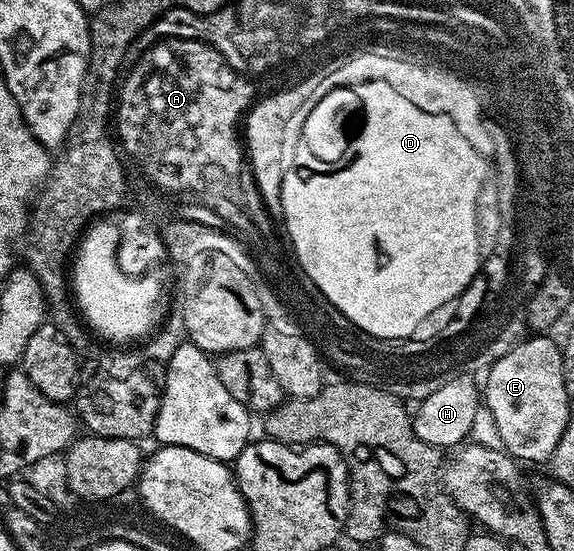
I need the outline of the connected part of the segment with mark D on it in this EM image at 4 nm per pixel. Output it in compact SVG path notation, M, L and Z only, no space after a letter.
M363 82L357 85L355 91L357 107L353 109L353 121L347 125L343 121L341 133L347 135L347 141L305 141L299 139L295 144L295 154L289 163L289 167L283 176L281 183L281 207L283 208L283 225L287 229L286 240L294 252L294 257L304 268L313 283L321 291L325 299L345 319L352 321L357 328L374 337L381 339L393 339L394 341L406 341L416 336L419 324L430 313L438 311L442 305L450 306L458 298L462 298L463 292L470 286L474 277L481 273L481 256L479 257L479 241L481 234L474 229L474 217L472 216L472 201L484 181L487 172L485 164L477 155L476 146L461 135L458 125L454 125L451 119L444 115L431 115L428 112L415 109L415 105L407 105L399 93L391 93L387 85L371 85Z

